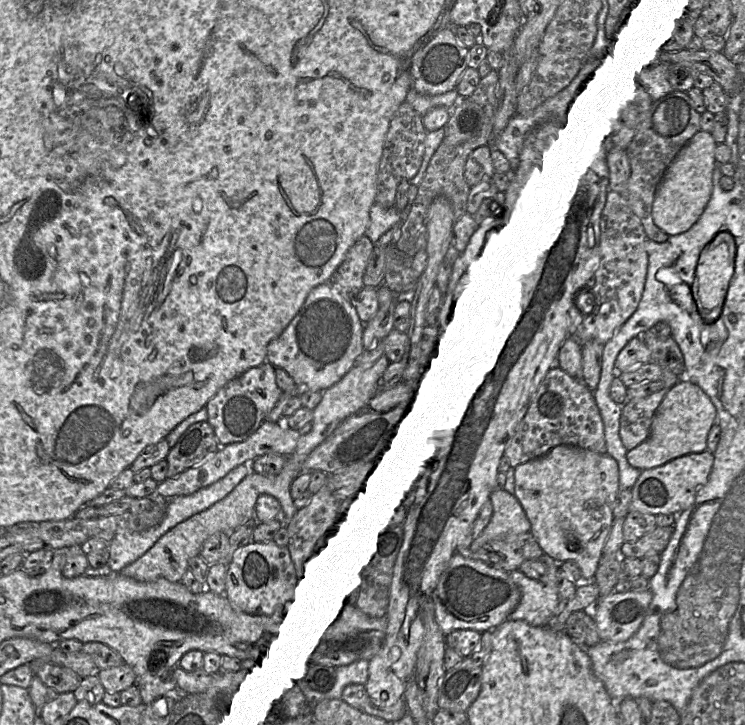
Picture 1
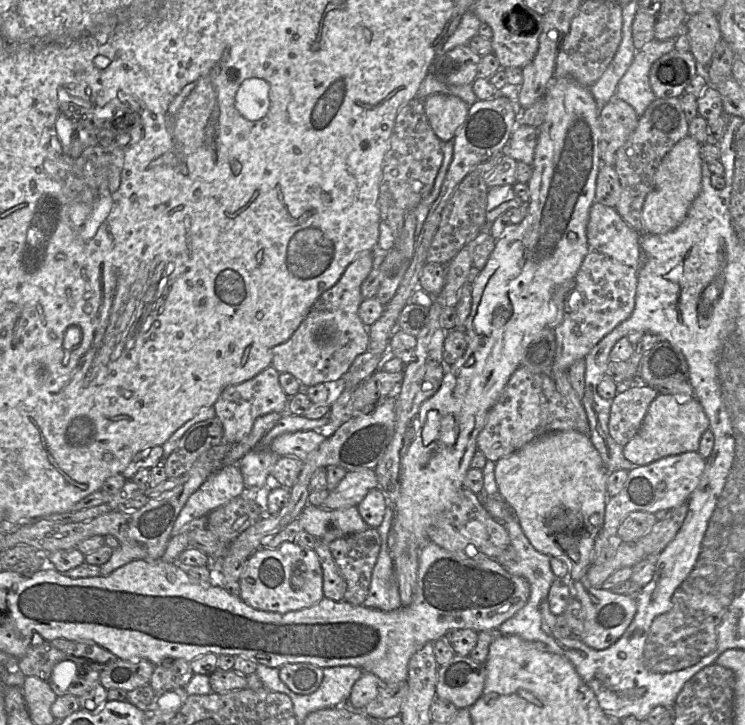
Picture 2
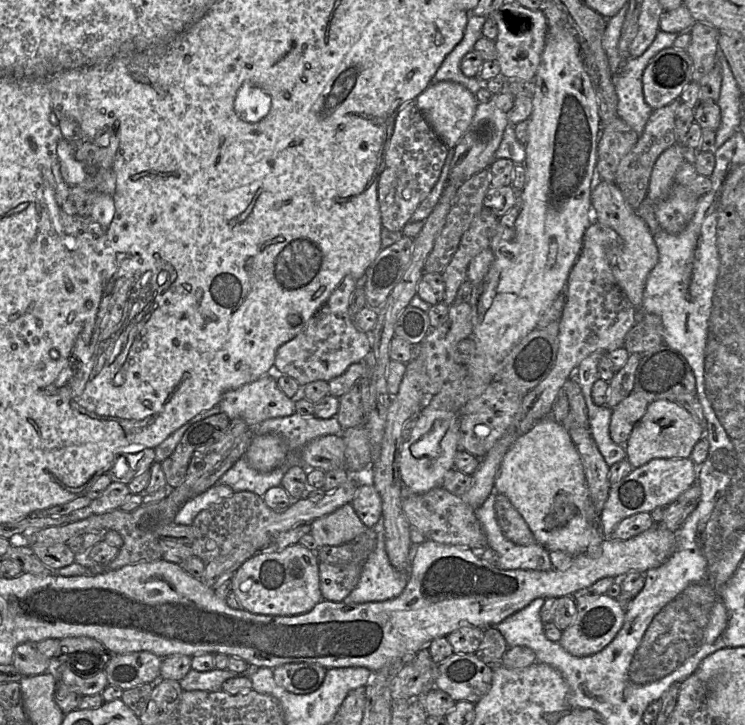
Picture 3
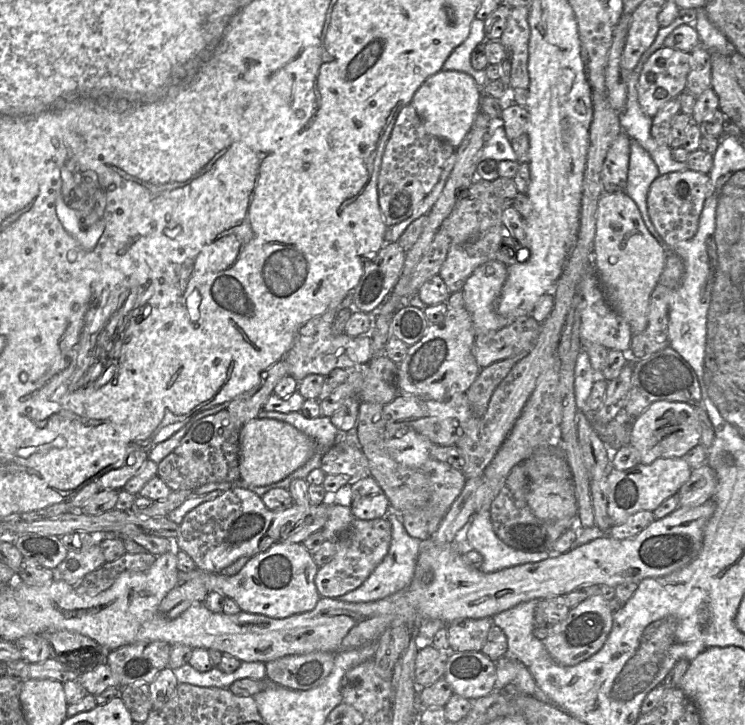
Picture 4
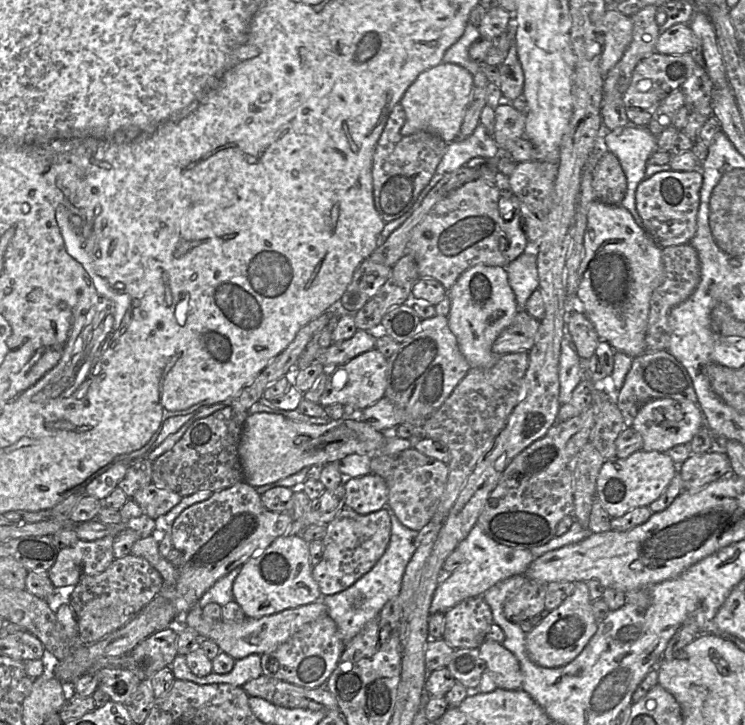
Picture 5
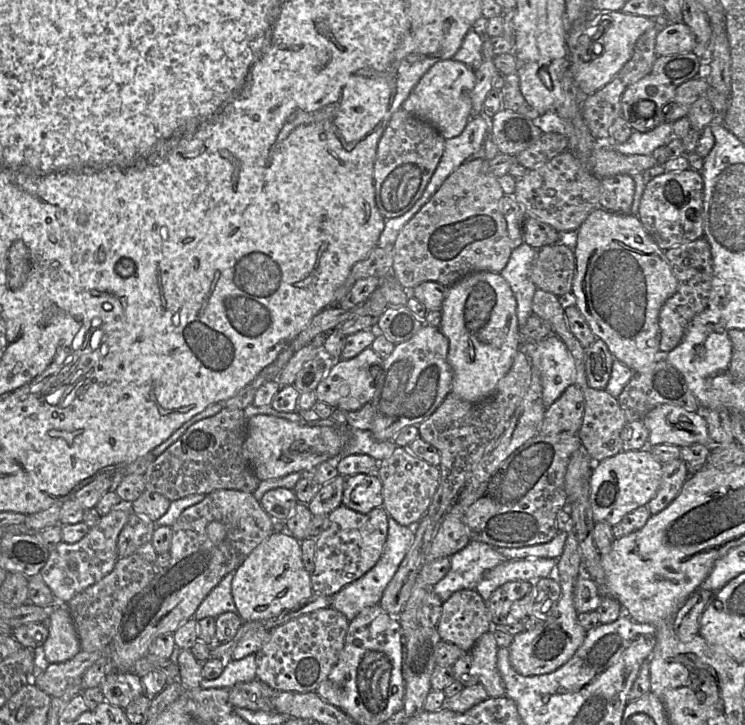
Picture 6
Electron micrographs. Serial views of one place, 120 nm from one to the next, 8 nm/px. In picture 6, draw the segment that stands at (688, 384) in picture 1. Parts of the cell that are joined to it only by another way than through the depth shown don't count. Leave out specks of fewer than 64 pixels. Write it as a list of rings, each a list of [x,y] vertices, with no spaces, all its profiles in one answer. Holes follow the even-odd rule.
[[[661,404],[649,411],[642,421],[649,430],[648,446],[669,444],[686,447],[701,444],[710,451],[715,448],[715,443],[708,434],[707,423],[700,412]]]

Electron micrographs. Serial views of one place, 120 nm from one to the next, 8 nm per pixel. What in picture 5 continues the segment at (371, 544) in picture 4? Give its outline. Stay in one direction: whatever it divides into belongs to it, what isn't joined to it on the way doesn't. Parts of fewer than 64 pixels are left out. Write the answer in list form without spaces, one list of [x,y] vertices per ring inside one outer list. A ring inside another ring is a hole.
[[[343,507],[326,527],[326,535],[322,539],[323,556],[312,569],[312,576],[322,596],[334,595],[346,590],[370,571],[384,554],[391,535],[391,521],[386,508],[360,515]]]

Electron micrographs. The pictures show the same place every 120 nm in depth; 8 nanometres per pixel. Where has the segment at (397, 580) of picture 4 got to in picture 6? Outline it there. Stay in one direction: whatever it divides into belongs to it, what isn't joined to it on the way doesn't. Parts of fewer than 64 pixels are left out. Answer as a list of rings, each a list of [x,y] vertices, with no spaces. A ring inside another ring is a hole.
[[[388,518],[388,535],[381,557],[362,577],[345,586],[331,597],[330,607],[344,614],[348,621],[353,620],[364,608],[379,604],[382,594],[389,584],[415,538],[414,527],[399,524]]]

